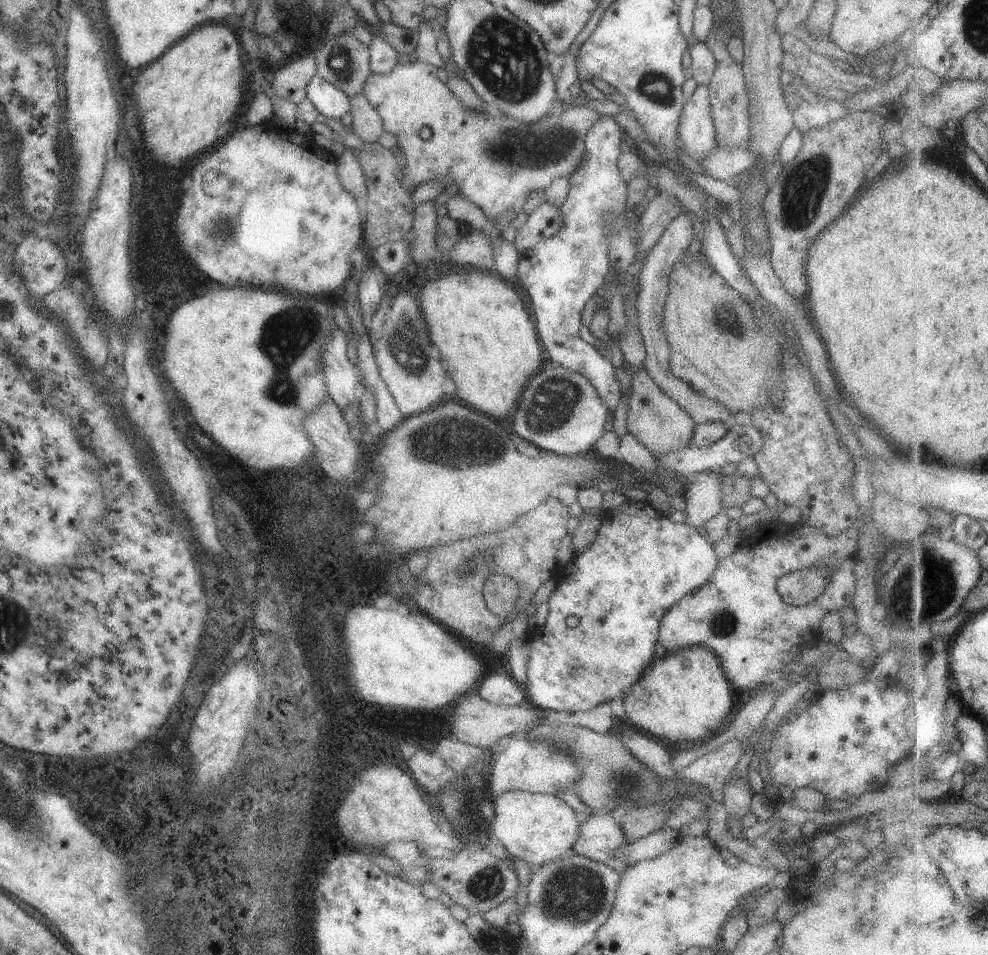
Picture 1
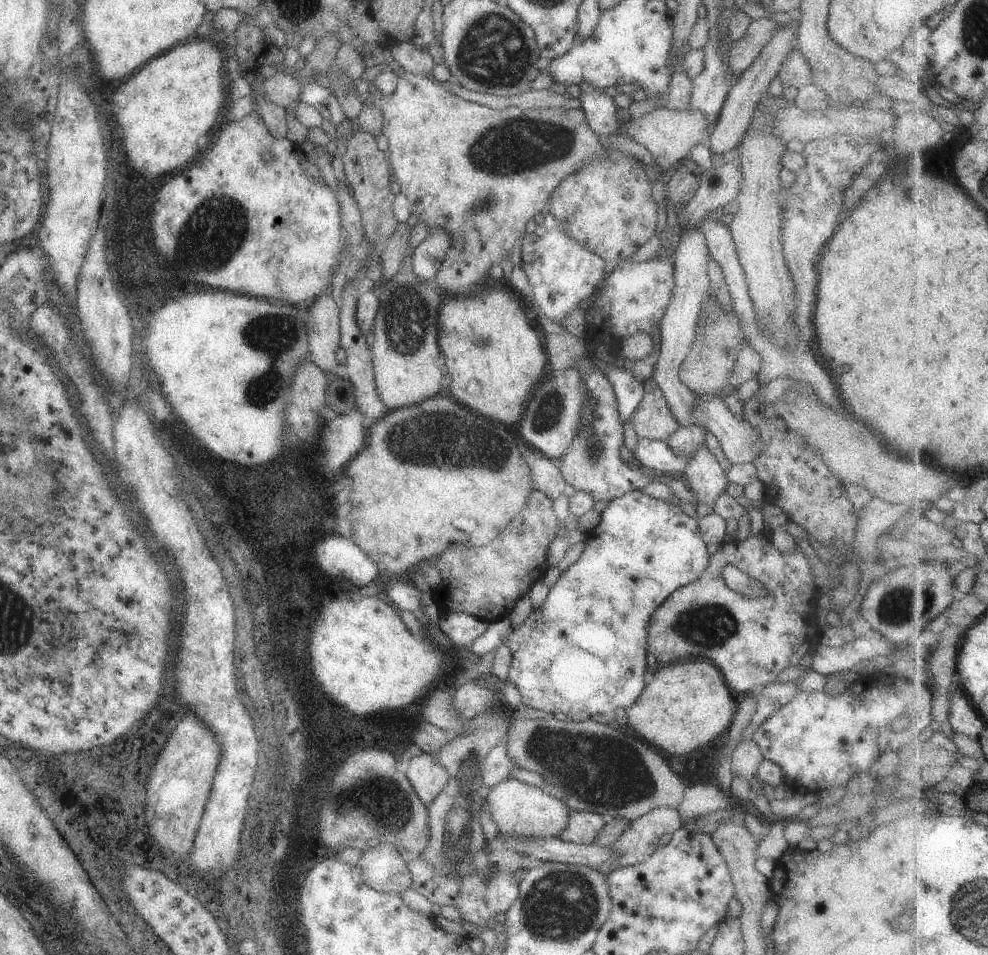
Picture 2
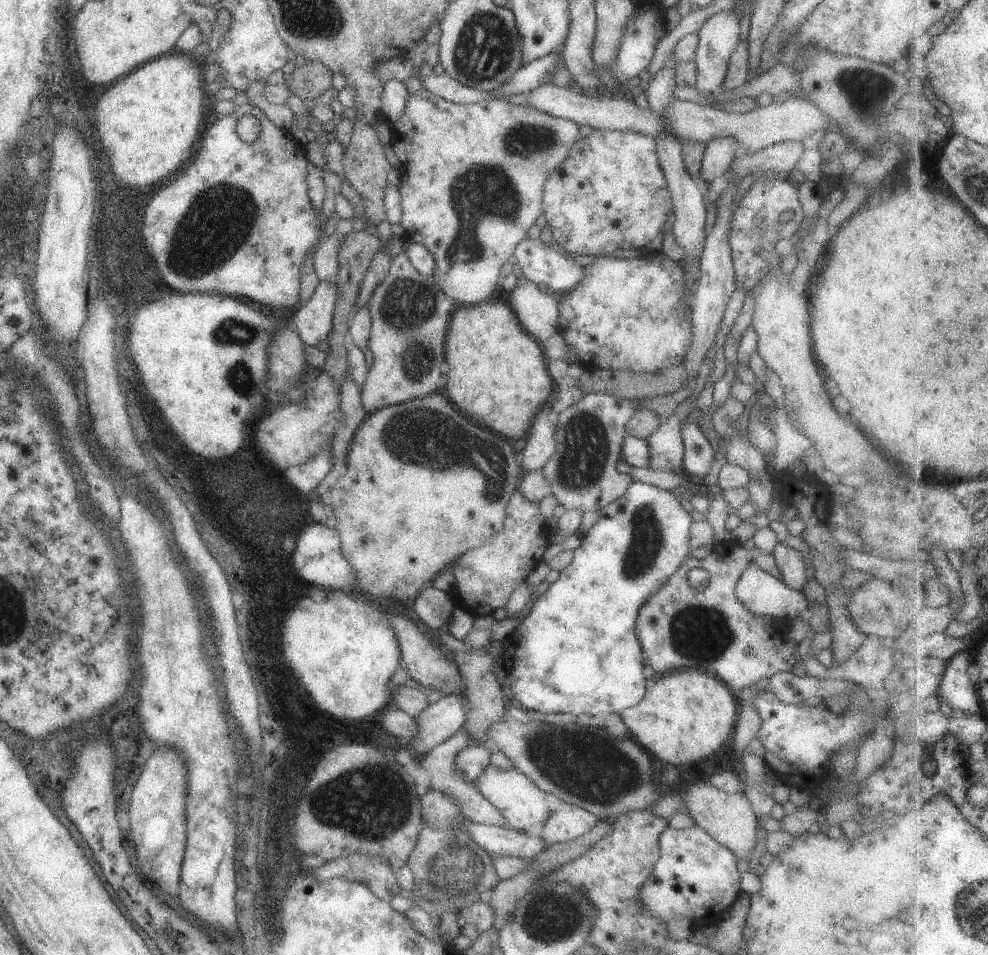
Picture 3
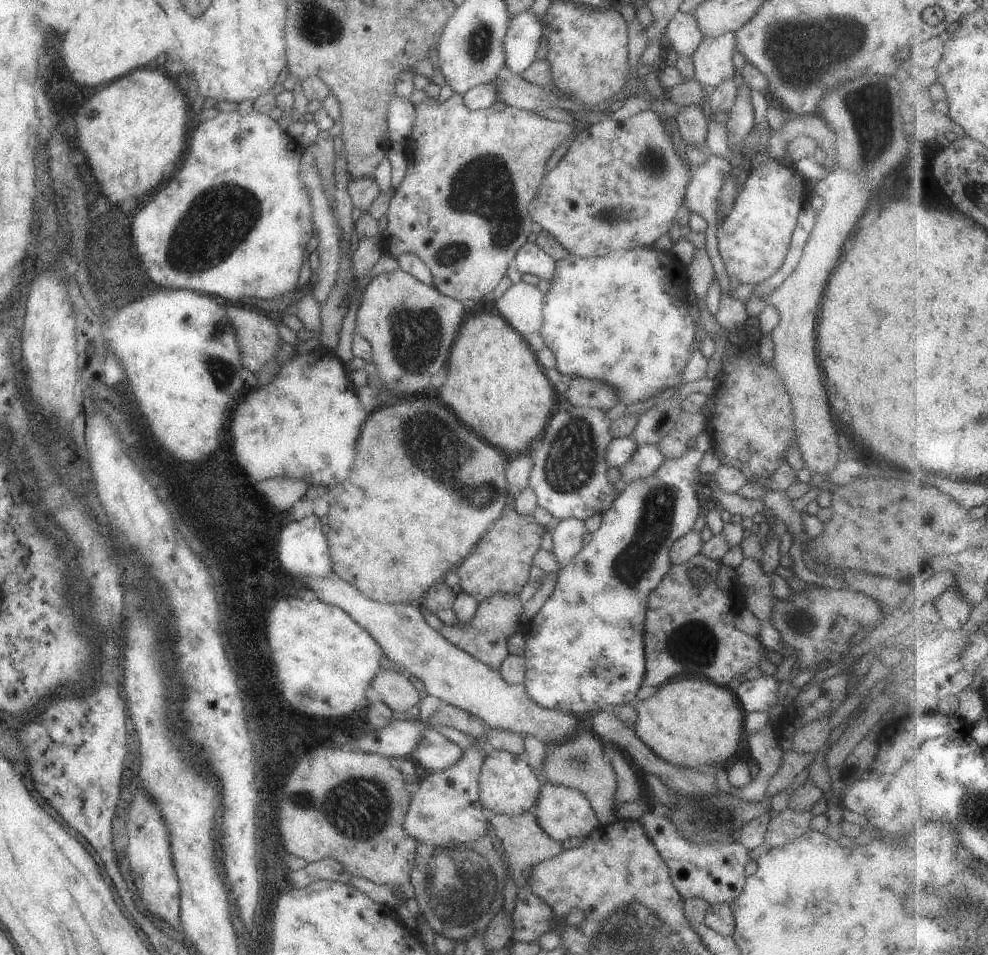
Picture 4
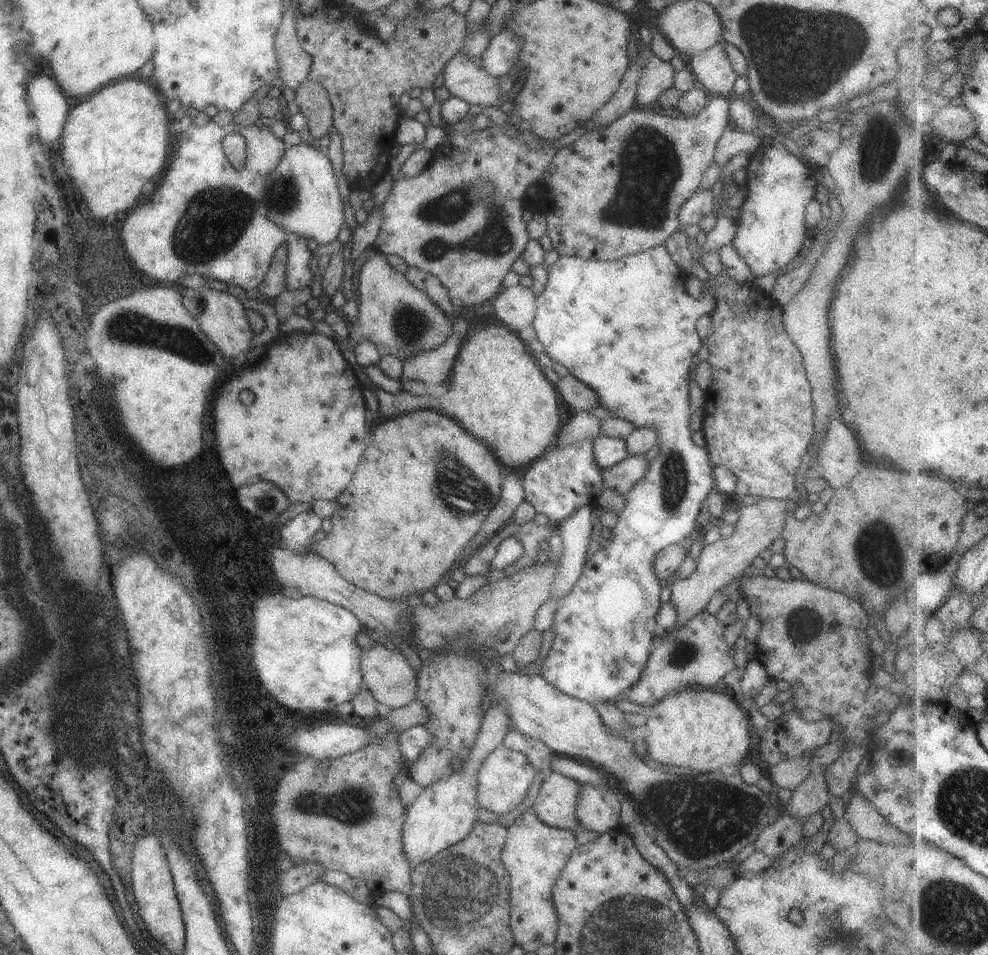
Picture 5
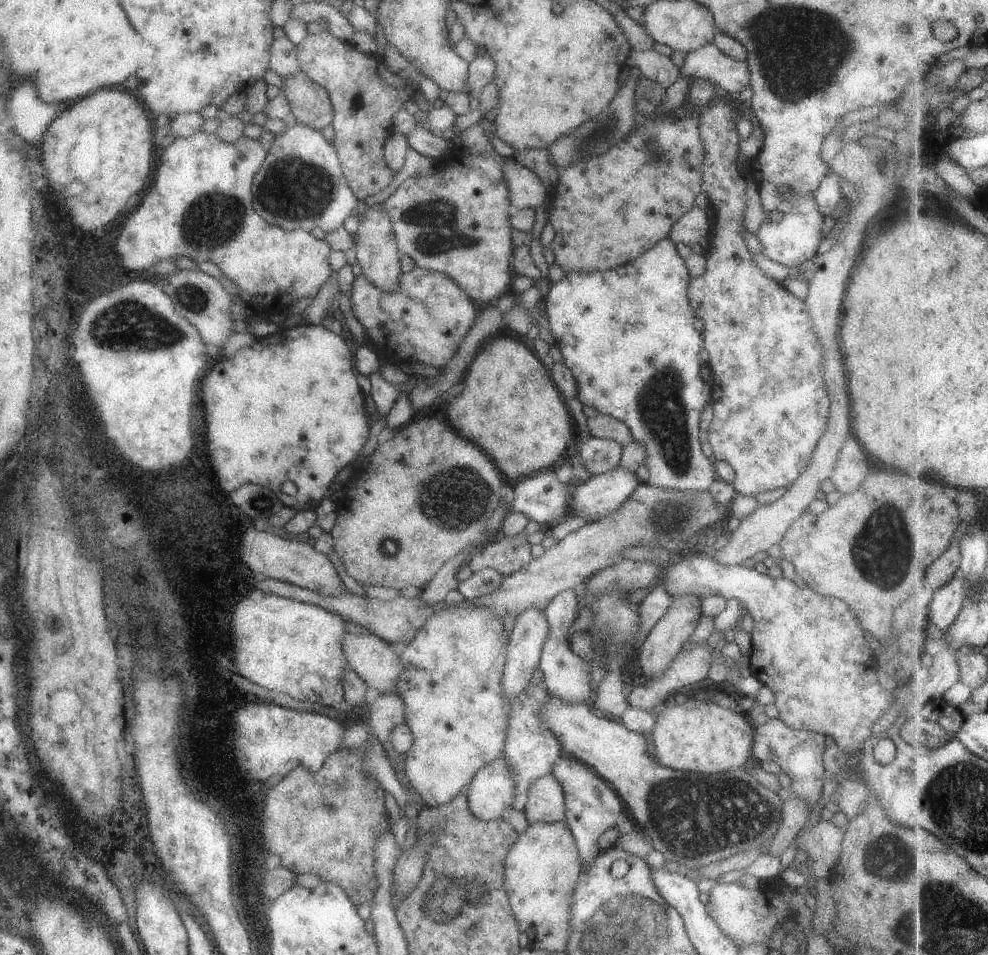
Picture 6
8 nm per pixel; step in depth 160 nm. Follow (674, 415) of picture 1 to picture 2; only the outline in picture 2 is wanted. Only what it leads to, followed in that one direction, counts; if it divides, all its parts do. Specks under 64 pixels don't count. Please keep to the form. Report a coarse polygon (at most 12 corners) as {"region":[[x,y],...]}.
{"region":[[652,378],[630,416],[637,437],[664,441],[675,422]]}

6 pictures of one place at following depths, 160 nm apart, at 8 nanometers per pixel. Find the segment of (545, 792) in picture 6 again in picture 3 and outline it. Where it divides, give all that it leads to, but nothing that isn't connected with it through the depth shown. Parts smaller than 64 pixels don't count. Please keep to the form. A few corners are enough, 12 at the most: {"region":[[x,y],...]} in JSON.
{"region":[[563,803],[541,828],[547,844],[576,839],[599,819]]}

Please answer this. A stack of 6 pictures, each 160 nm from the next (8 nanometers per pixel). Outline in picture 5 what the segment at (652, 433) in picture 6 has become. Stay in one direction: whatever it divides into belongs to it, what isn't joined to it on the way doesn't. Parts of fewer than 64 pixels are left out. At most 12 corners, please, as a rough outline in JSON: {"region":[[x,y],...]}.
{"region":[[662,245],[559,255],[530,326],[658,454],[553,604],[545,684],[613,703],[659,630],[657,552],[713,489],[690,438],[709,290]]}

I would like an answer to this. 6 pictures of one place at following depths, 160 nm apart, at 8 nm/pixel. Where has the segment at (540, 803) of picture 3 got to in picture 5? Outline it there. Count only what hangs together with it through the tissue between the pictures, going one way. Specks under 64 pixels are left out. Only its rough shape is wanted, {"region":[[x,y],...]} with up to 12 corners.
{"region":[[497,746],[483,760],[477,805],[504,815],[534,774],[521,752]]}

